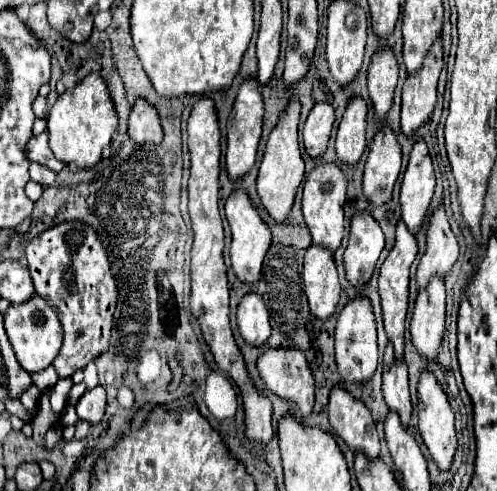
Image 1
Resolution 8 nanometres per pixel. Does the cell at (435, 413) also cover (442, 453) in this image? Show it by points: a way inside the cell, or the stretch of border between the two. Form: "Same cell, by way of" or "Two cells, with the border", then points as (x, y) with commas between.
Same cell, by way of (437, 434)

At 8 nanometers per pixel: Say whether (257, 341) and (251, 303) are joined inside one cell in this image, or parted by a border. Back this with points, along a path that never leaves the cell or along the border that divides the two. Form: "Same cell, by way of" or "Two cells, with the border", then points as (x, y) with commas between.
Same cell, by way of (260, 339), (259, 323), (253, 316)

